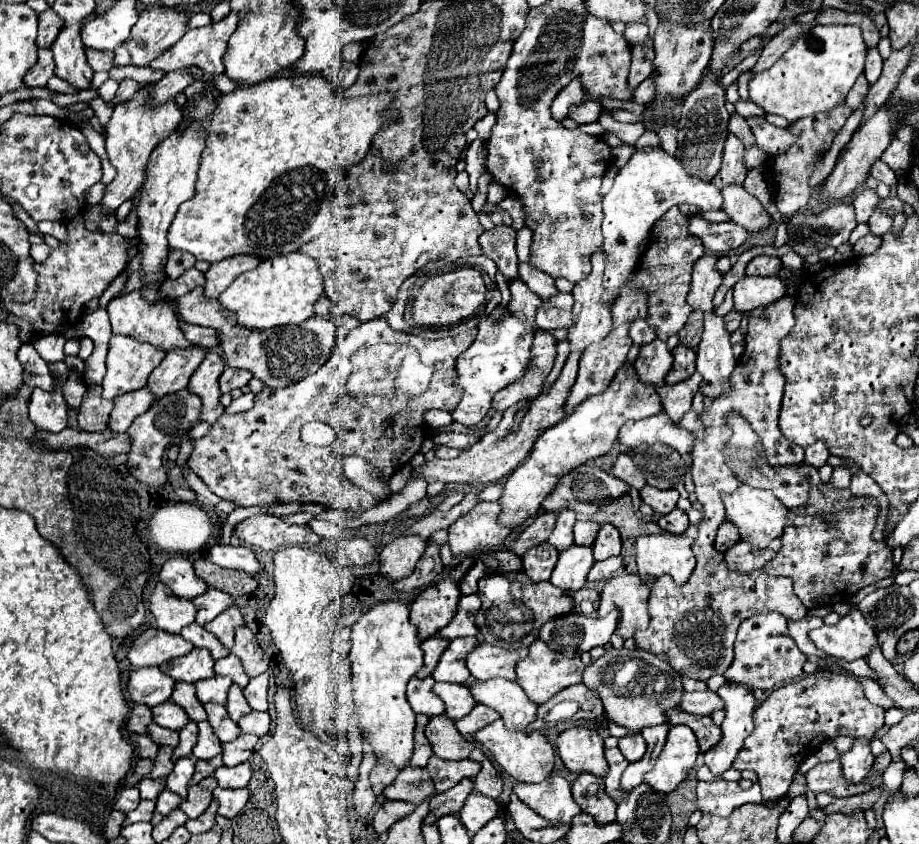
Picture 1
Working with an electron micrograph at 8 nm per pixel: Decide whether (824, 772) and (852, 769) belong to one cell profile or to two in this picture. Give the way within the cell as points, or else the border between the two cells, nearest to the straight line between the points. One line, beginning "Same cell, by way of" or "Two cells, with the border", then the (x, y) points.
Two cells, with the border (839, 757), (842, 765), (842, 778), (845, 781), (857, 785), (860, 784), (869, 773)

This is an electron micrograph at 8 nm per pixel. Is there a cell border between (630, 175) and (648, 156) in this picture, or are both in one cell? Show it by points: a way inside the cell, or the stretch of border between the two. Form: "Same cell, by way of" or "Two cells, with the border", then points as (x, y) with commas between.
Same cell, by way of (638, 166)

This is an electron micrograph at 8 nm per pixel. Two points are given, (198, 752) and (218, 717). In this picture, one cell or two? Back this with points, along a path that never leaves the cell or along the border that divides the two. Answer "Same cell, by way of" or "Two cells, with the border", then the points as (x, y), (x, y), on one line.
Two cells, with the border (207, 720), (209, 720), (209, 723), (211, 724), (213, 731), (215, 731), (215, 735), (219, 737), (219, 739), (222, 742)

